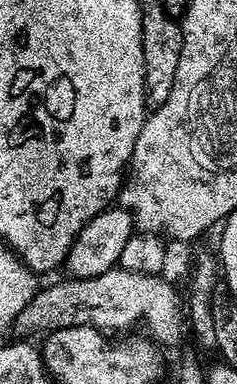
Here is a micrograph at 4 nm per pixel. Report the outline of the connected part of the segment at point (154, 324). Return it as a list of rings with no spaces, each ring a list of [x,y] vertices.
[[[117,266],[108,273],[100,273],[100,277],[66,277],[63,283],[44,287],[35,290],[19,306],[16,331],[19,331],[22,337],[30,337],[33,331],[49,333],[65,327],[97,327],[103,333],[122,333],[125,332],[122,331],[125,327],[142,322],[146,323],[152,331],[150,333],[165,345],[180,342],[182,334],[188,331],[183,296],[181,299],[177,289],[162,275],[132,273]]]

